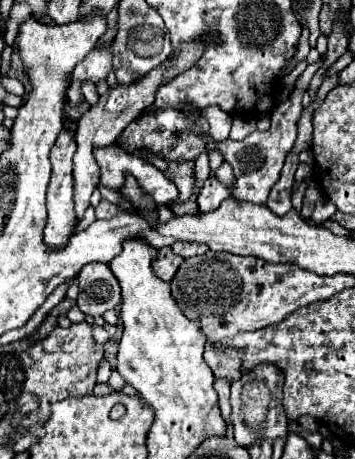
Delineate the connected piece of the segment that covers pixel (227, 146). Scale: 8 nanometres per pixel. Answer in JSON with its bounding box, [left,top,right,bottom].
[205,56,325,204]

